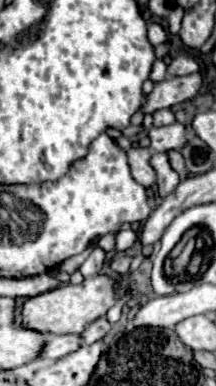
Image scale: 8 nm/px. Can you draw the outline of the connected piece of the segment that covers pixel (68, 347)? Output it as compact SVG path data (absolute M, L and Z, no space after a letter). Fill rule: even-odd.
M49 335L41 359L53 359L53 361L63 359L65 355L77 351L77 347L81 345L83 345L81 335Z

